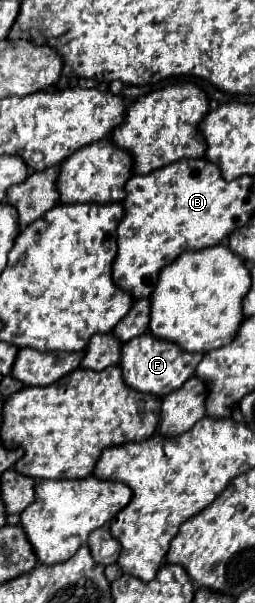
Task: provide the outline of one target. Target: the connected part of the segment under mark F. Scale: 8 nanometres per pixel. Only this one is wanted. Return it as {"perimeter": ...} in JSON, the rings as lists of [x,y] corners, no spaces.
{"perimeter":[[[147,332],[123,344],[121,352],[123,380],[137,392],[167,396],[169,392],[181,388],[195,374],[195,368],[203,360],[203,356],[205,352],[185,352],[177,344],[173,346],[173,342],[165,342],[163,338],[157,338]]]}

